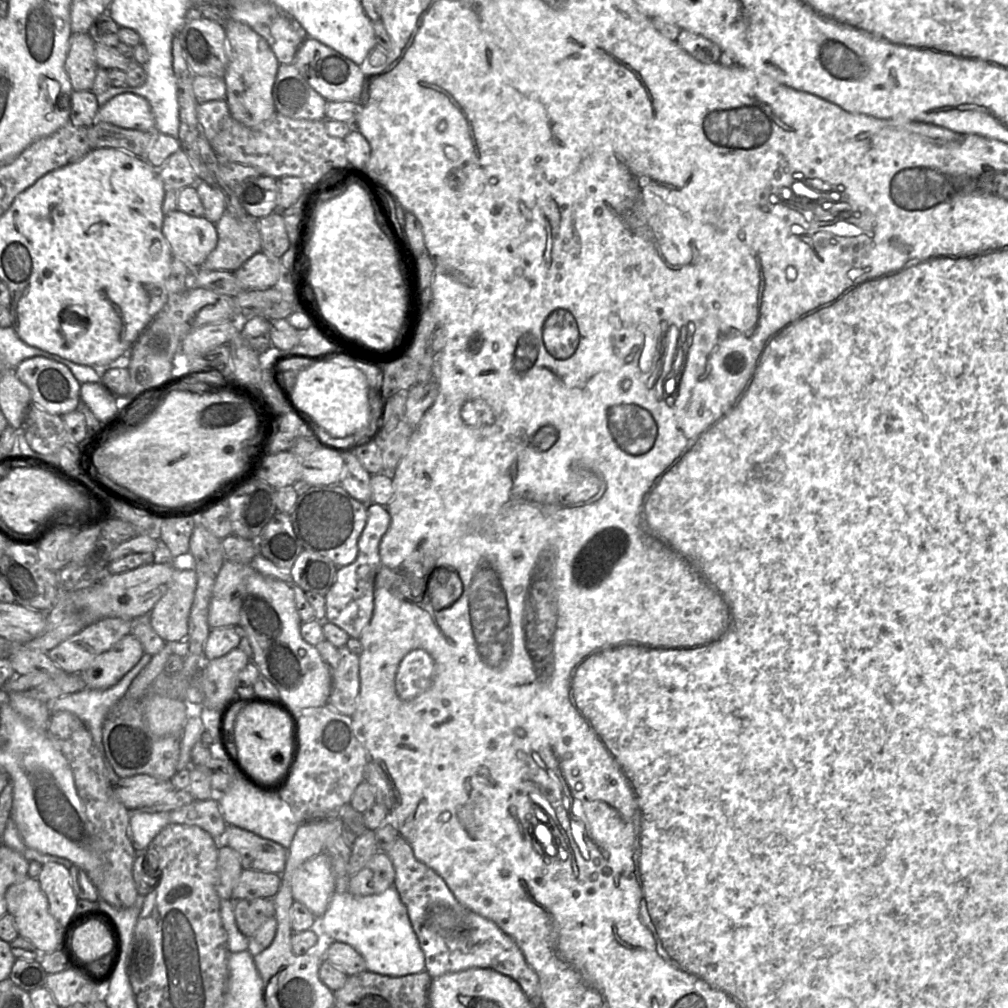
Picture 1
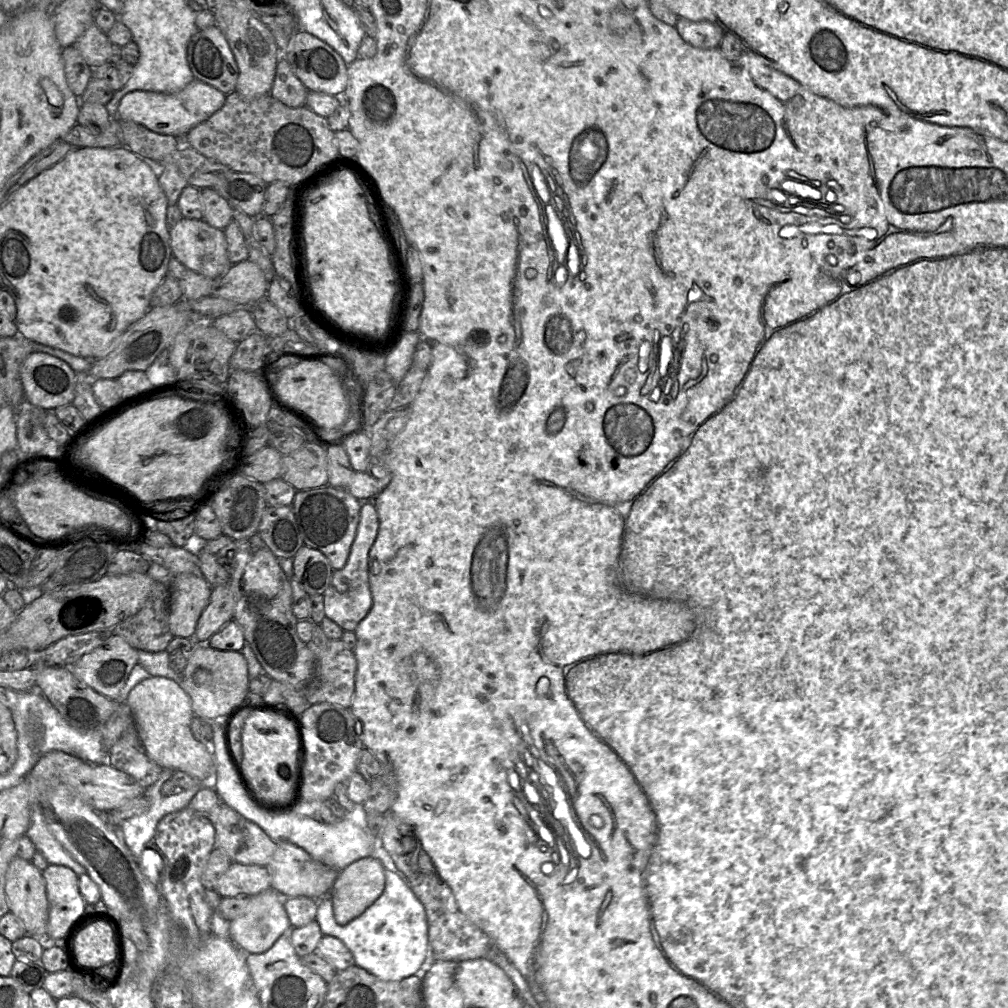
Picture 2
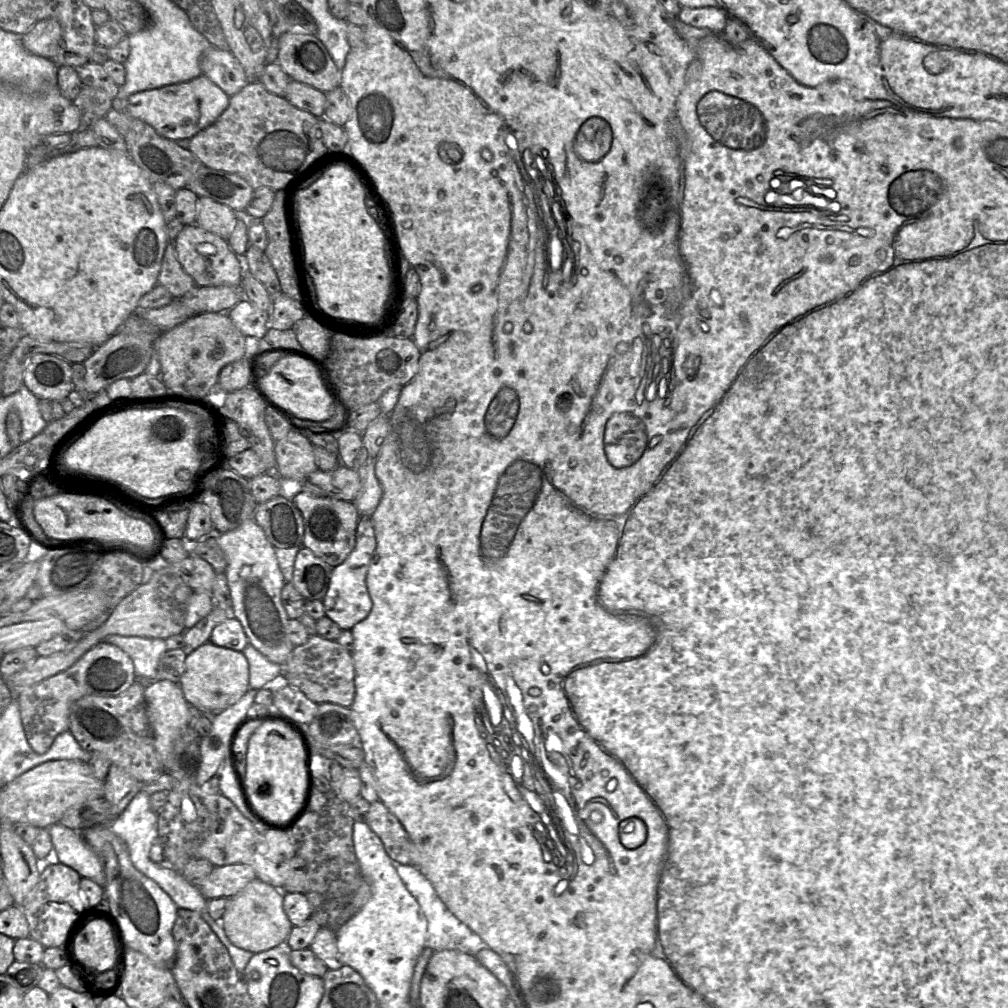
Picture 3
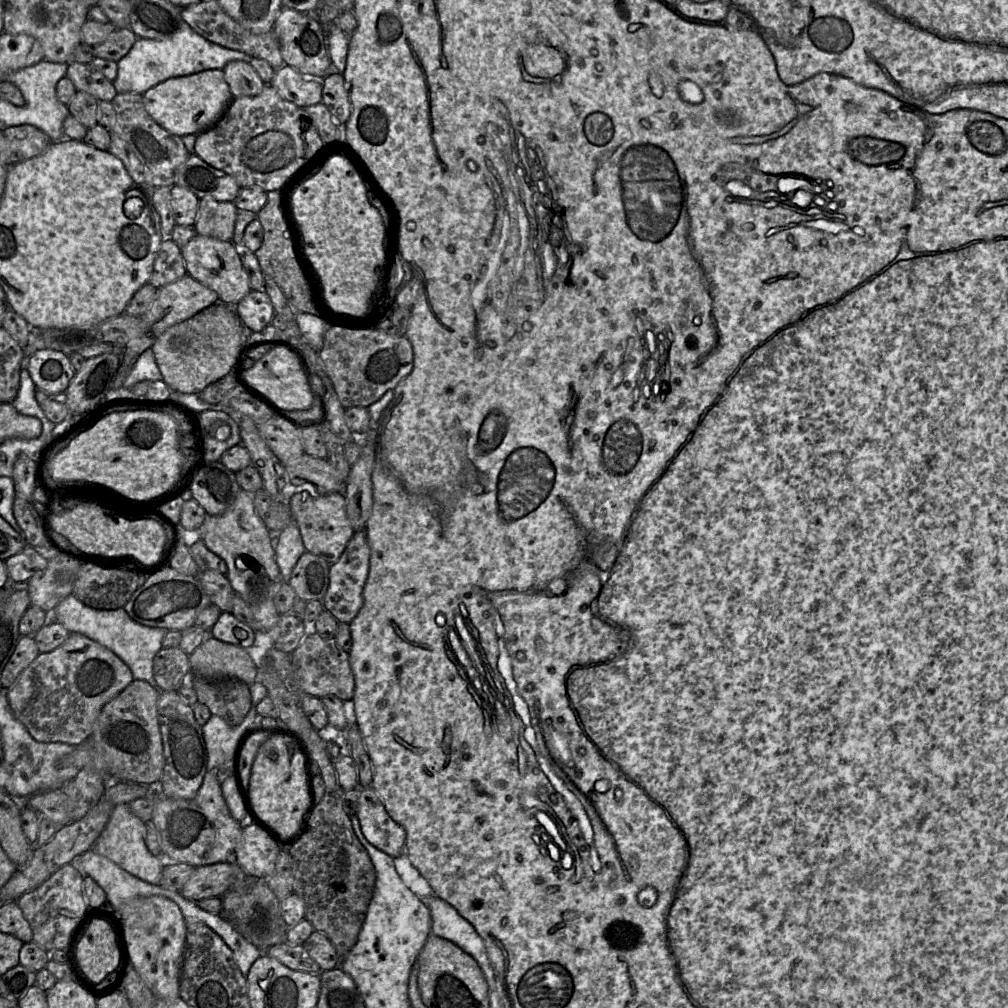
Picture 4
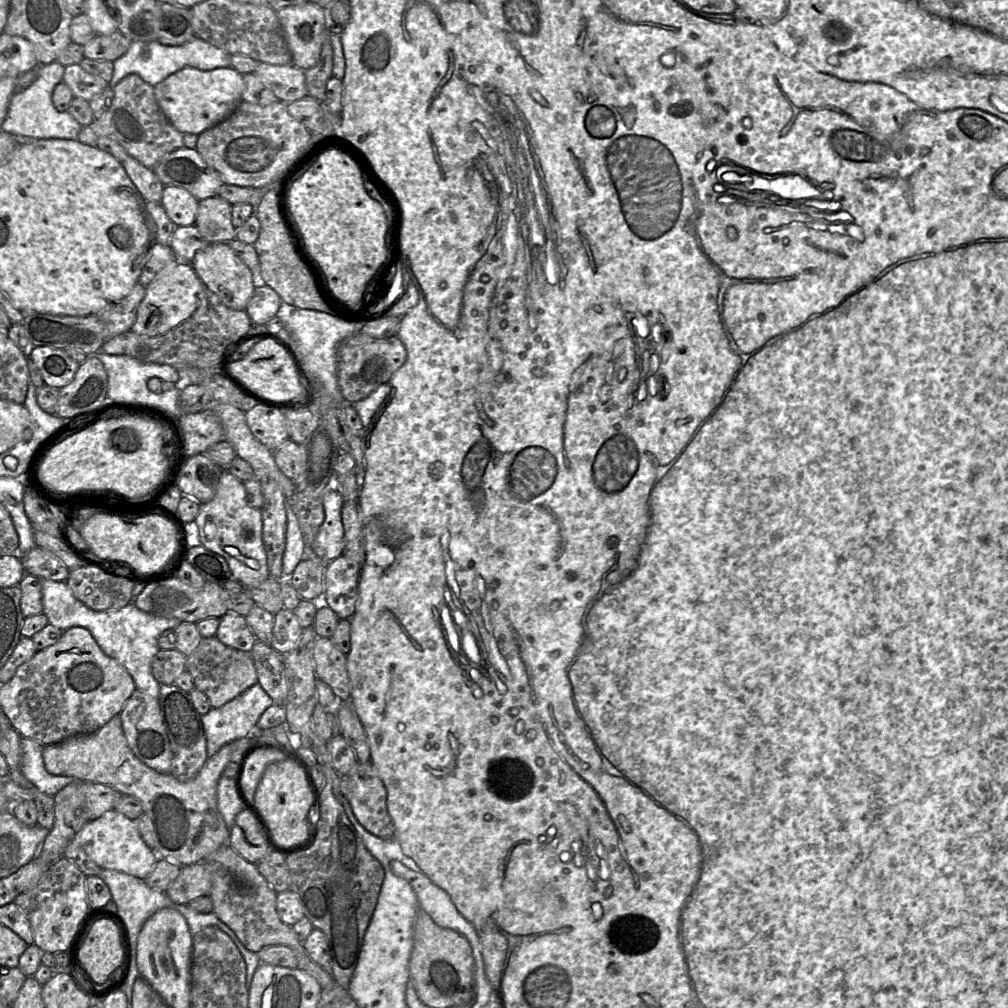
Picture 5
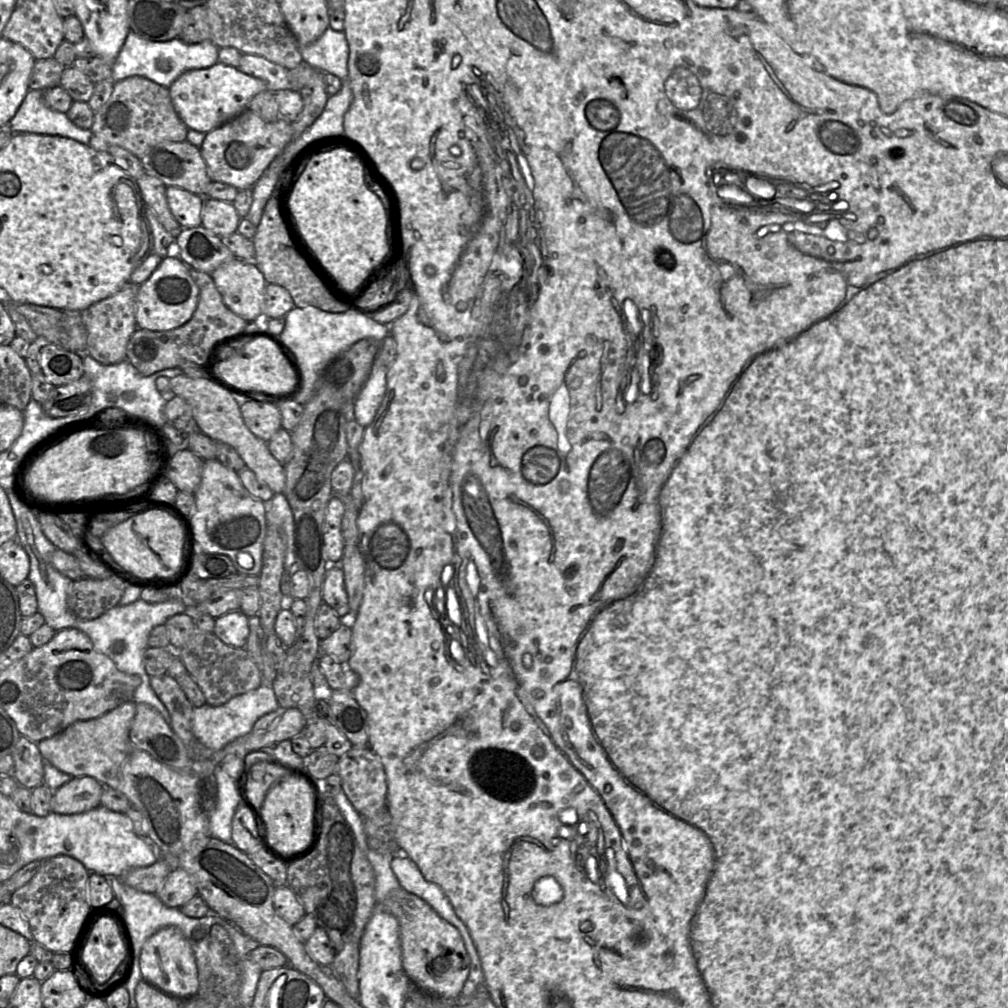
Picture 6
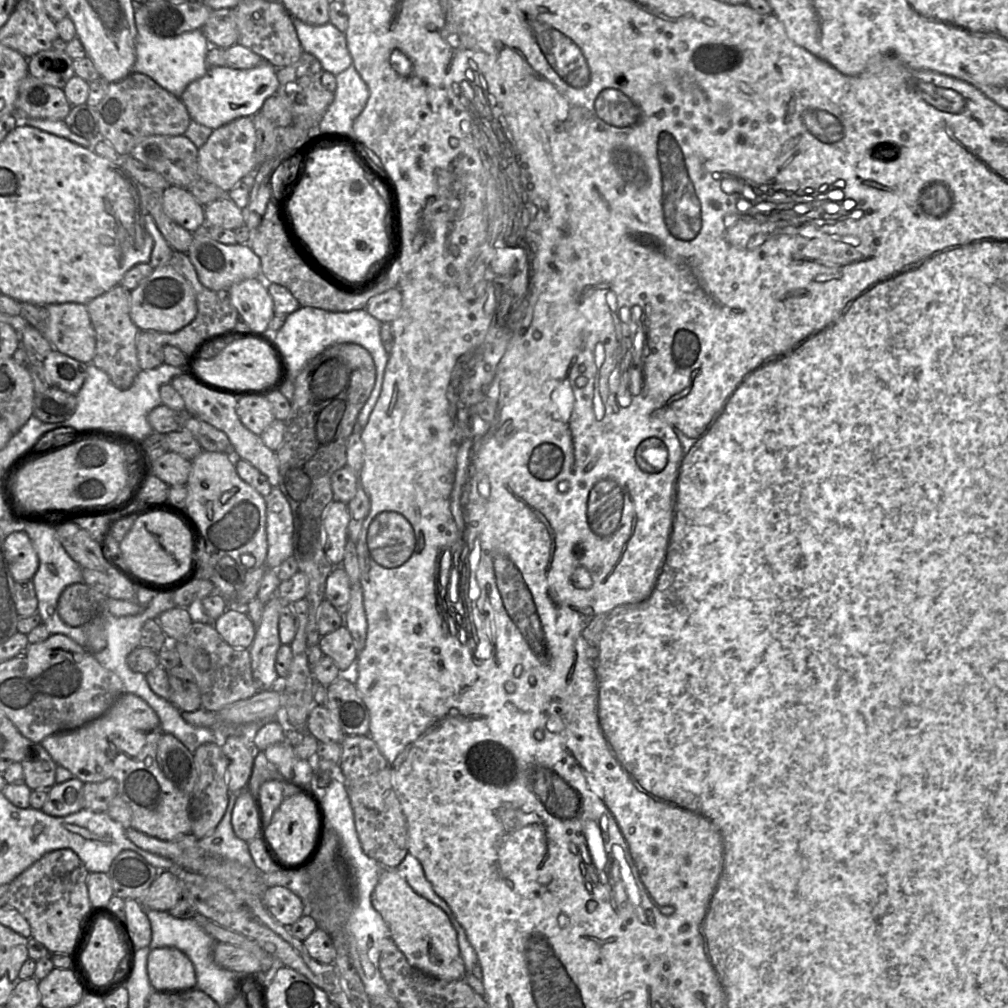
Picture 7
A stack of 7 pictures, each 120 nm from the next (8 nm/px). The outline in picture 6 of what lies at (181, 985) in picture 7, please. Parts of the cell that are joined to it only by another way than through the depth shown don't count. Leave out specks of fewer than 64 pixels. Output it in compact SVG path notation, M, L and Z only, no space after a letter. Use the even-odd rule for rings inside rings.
M175 926L158 930L143 944L140 954L143 980L151 980L162 988L179 995L199 990L199 974L194 952L182 931Z

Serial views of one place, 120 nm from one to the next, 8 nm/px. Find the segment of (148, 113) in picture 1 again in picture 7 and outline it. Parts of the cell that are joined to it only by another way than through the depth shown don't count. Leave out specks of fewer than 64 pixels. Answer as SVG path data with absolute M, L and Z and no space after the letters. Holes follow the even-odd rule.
M263 60L250 69L228 66L209 68L204 76L186 87L180 99L192 120L215 130L237 118L253 117L260 111L264 101L277 93L278 87L277 68Z

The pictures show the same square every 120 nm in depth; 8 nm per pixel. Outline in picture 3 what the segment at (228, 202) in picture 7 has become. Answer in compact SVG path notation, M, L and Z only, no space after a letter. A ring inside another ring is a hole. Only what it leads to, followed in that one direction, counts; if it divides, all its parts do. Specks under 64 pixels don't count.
M198 197L197 199L196 224L225 240L231 235L238 216L242 215L237 214L227 205L218 203L211 198Z

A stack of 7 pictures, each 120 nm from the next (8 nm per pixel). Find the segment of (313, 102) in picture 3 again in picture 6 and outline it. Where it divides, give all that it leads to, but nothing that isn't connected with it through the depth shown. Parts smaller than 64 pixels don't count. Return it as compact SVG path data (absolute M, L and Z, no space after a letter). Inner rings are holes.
M243 53L237 67L241 72L263 80L272 92L290 88L288 69L255 55Z

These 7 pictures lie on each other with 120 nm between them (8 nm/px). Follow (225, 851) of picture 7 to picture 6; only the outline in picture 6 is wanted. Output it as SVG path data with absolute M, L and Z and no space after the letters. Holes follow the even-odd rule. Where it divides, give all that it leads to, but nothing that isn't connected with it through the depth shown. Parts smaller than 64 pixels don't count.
M217 766L214 771L217 795L214 807L208 811L209 836L233 844L231 823L236 809L241 805L236 782Z

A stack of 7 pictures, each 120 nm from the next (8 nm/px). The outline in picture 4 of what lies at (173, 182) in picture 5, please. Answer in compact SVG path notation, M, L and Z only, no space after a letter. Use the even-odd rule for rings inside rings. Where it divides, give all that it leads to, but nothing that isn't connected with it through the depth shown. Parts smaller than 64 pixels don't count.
M194 153L177 169L175 184L190 190L199 199L208 196L220 202L233 202L240 190L233 177L210 166Z

